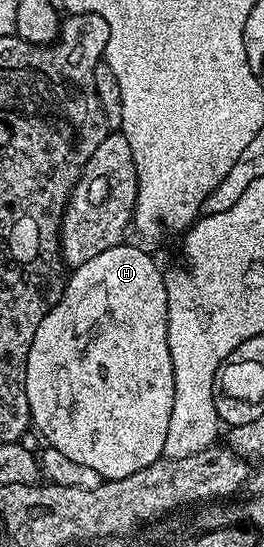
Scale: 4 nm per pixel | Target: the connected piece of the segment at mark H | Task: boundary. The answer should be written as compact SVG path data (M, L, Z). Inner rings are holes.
M122 243L102 251L84 265L74 266L75 273L66 278L63 287L63 297L41 319L37 331L33 335L33 343L29 347L27 356L27 368L23 370L23 386L25 395L29 399L29 411L31 412L32 426L41 436L47 440L46 444L52 449L61 451L69 459L76 463L82 463L97 475L101 475L104 481L116 481L125 479L141 467L149 467L158 457L163 456L165 447L165 435L169 431L169 415L173 415L173 399L175 388L173 387L173 359L169 359L169 327L167 326L167 279L164 270L159 270L159 265L150 257L146 248L138 244L129 245Z

